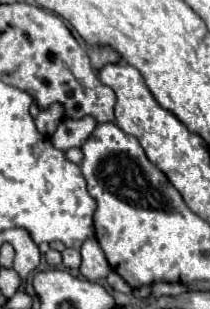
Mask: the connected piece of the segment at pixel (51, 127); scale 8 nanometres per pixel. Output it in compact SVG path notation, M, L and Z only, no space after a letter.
M51 105L51 109L41 110L35 123L37 123L39 133L51 137L61 121L63 121L63 109L61 109L61 105Z

